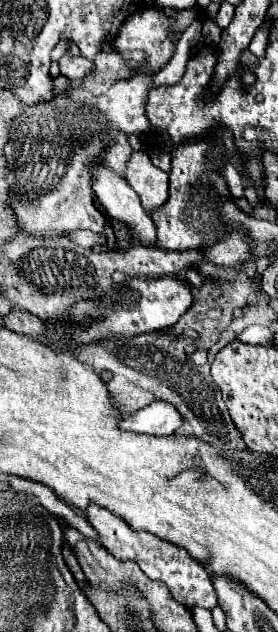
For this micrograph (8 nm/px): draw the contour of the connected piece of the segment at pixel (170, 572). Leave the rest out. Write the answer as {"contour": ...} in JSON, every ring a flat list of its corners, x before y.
{"contour":[[90,505,86,511,86,519,90,521,90,525,98,531,102,545,118,559,132,559,138,563,138,567,150,577,150,579,158,579,162,581,172,597,176,601,180,601,182,605,186,605,188,609,192,607,202,607,212,611,218,605,218,597,214,597,214,585,212,579,208,577,208,573,204,571,202,565,198,565,182,547,170,545,166,541,160,541,158,537,150,535,150,533,142,533,142,531,132,531,122,519,114,517,110,511,98,507,98,505]]}

